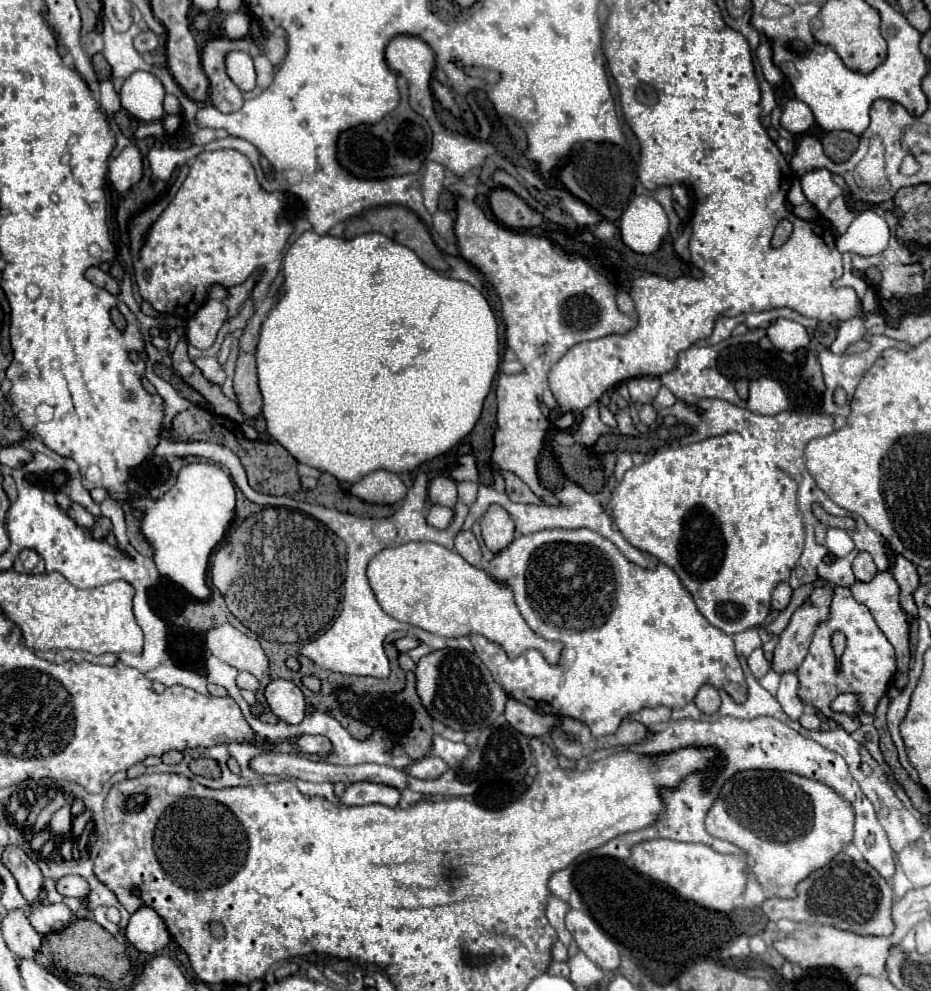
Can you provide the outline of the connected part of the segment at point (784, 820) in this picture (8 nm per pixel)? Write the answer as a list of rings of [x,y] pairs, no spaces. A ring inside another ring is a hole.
[[[747,770],[729,778],[705,826],[713,838],[739,846],[751,860],[759,884],[777,898],[795,898],[795,888],[811,872],[829,864],[853,840],[853,810],[829,786],[789,772]]]

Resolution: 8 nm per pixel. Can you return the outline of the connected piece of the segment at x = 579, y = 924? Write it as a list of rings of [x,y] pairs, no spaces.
[[[569,910],[565,924],[567,930],[573,934],[579,950],[585,952],[591,962],[595,962],[601,970],[609,972],[615,972],[619,968],[617,946],[603,934],[593,918],[589,918],[585,912]]]

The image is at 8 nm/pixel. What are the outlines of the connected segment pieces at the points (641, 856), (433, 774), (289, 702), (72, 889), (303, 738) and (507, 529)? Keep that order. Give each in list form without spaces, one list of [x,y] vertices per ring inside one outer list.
[[[651,840],[631,848],[631,860],[649,878],[659,880],[679,892],[685,900],[729,914],[735,910],[735,900],[743,896],[747,888],[747,858],[719,854],[707,844],[687,844],[673,840]]]
[[[427,756],[427,758],[419,760],[419,762],[413,762],[403,772],[407,772],[409,776],[415,776],[415,778],[423,778],[425,780],[425,778],[439,778],[445,770],[447,770],[447,764],[441,758]]]
[[[273,680],[264,690],[264,696],[277,718],[289,724],[299,724],[305,716],[303,692],[289,680]]]
[[[65,876],[57,882],[57,892],[63,894],[63,896],[85,898],[87,892],[89,892],[89,884],[81,876]]]
[[[301,734],[297,738],[289,738],[291,744],[297,746],[299,752],[305,754],[319,754],[321,758],[331,754],[331,740],[327,740],[325,736],[311,736],[311,734]]]
[[[491,506],[481,520],[483,542],[491,552],[501,552],[515,540],[515,524],[501,506]]]

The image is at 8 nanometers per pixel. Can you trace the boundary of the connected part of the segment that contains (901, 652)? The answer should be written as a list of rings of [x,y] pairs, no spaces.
[[[891,570],[879,572],[871,582],[856,581],[851,586],[851,592],[859,604],[865,604],[871,610],[877,626],[883,630],[887,640],[895,646],[895,650],[897,650],[897,674],[895,674],[893,686],[897,690],[903,690],[907,686],[907,670],[909,670],[909,658],[911,658],[909,656],[909,624],[907,624],[905,612],[899,606],[899,586],[897,586]]]

